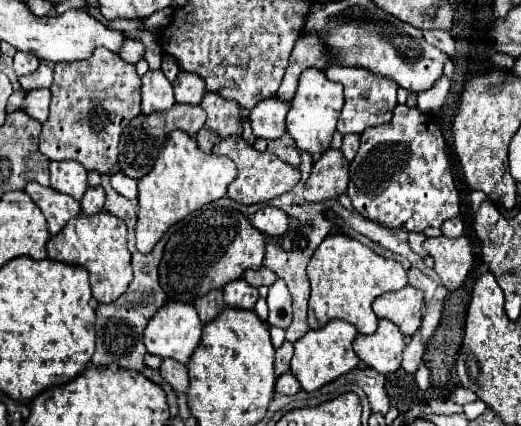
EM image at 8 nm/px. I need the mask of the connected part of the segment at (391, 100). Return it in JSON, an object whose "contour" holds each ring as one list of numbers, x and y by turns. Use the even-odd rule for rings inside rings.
{"contour":[[331,65,325,71,327,79,335,79,345,87,345,105,339,117,339,125,337,131,347,135,347,133,363,133,367,127,373,125,383,125,391,119,393,109,397,105,397,83,381,77,381,75,373,75,371,71,365,71,361,67,339,67,339,65]]}

